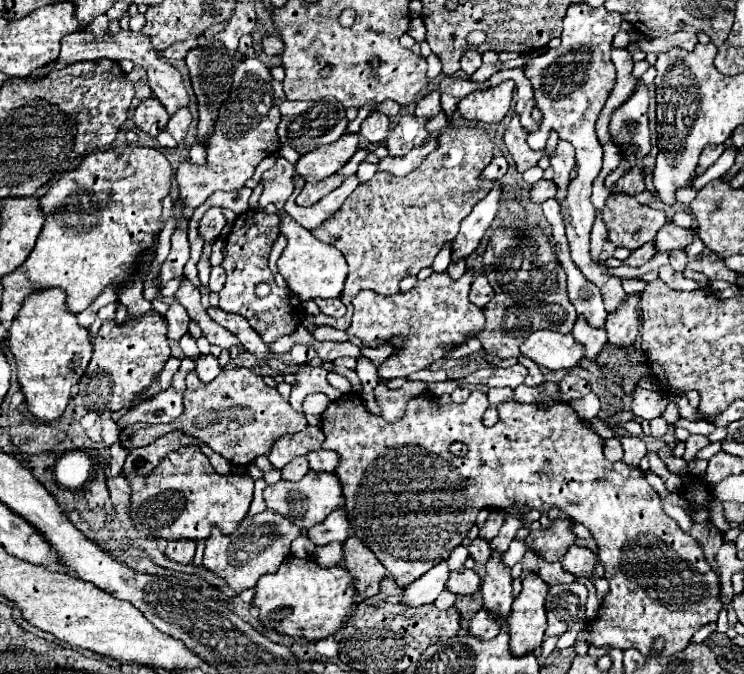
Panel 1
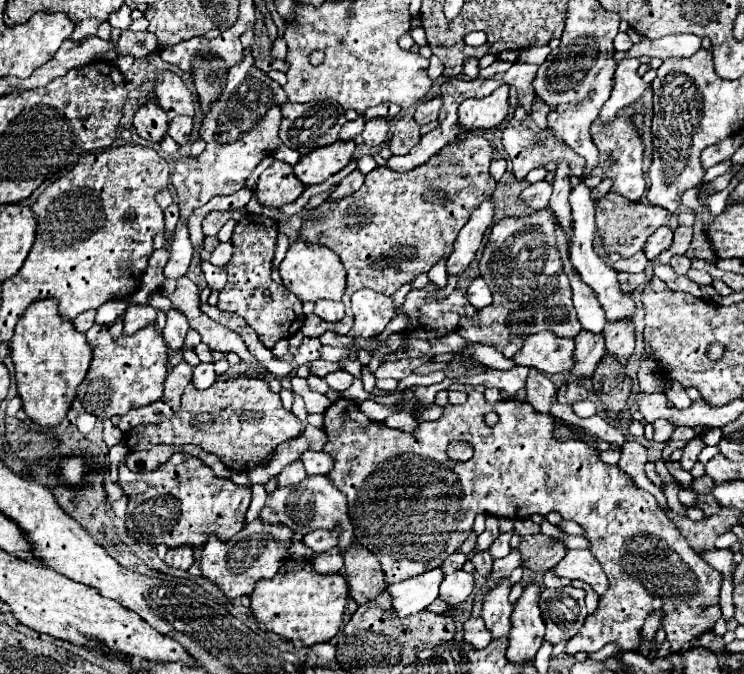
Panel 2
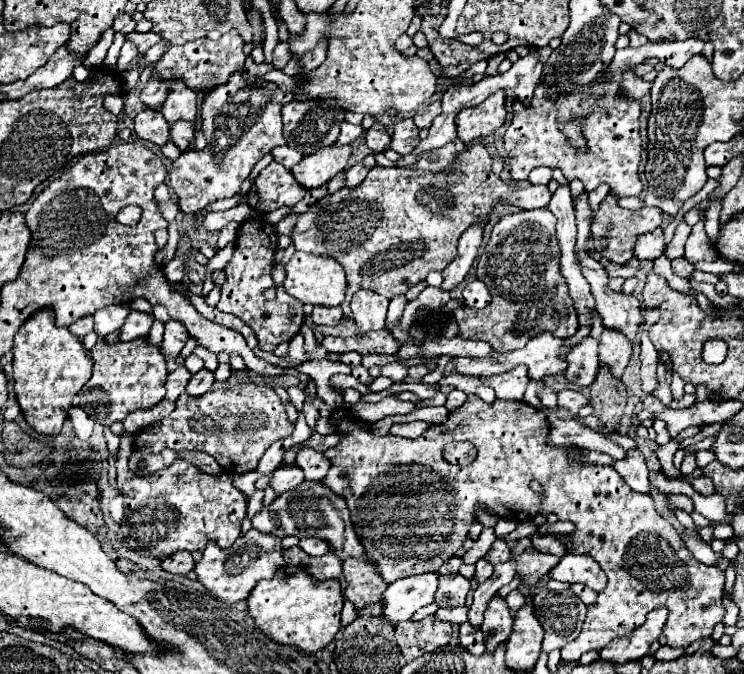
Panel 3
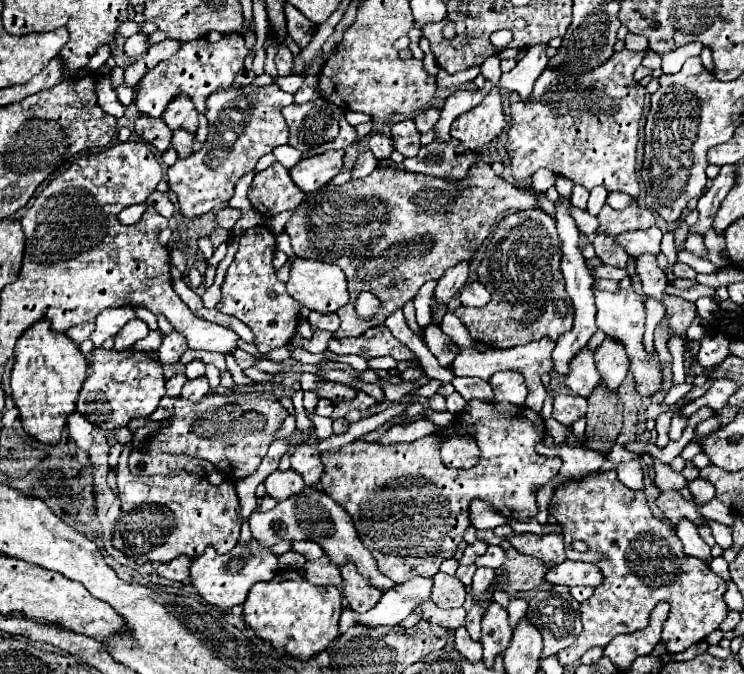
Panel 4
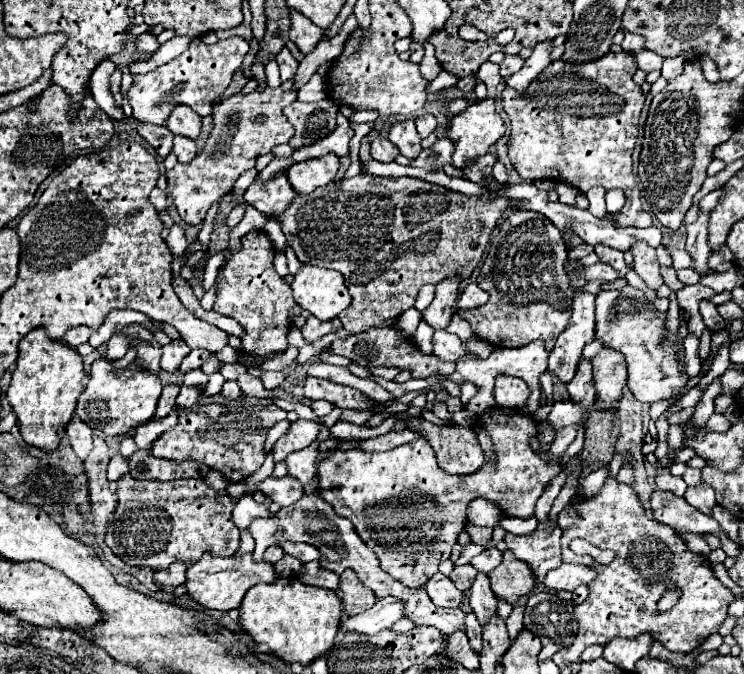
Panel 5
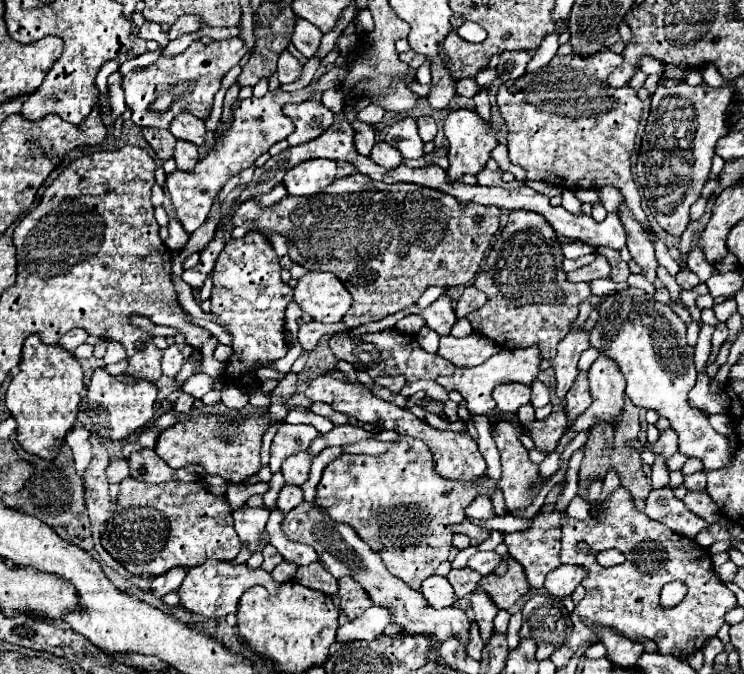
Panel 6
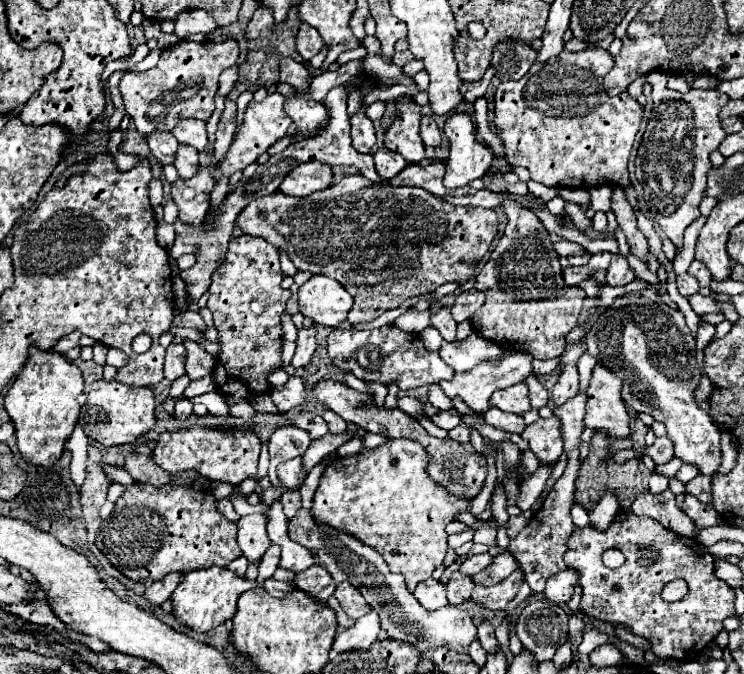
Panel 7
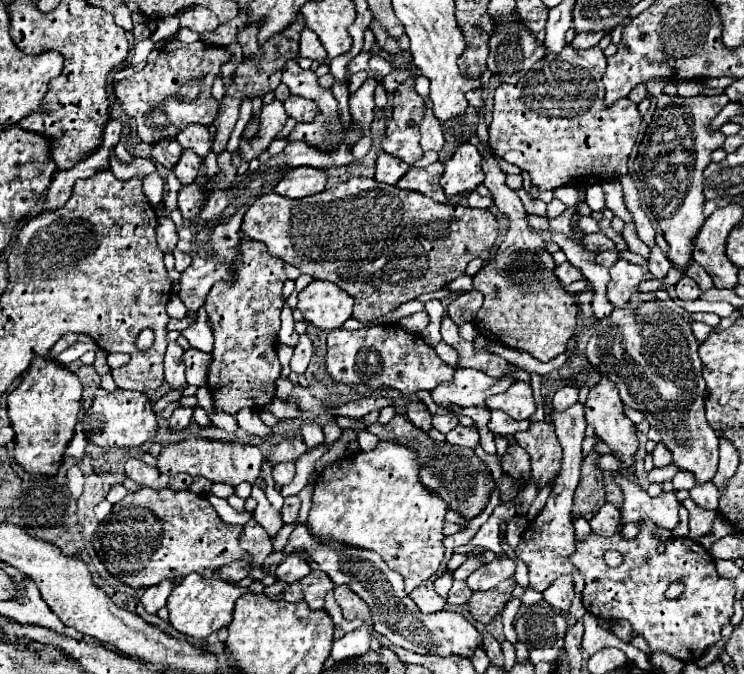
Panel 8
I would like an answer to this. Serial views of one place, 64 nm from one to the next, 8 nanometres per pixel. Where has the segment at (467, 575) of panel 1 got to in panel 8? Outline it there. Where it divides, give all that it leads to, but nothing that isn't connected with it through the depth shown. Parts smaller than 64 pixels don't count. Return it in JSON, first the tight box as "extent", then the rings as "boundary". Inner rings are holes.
{"extent":[410,580,446,612],"boundary":[[[424,580],[418,588],[414,588],[414,592],[410,592],[412,600],[418,604],[418,608],[422,612],[438,612],[446,606],[446,600],[434,590],[434,582],[432,580]]]}

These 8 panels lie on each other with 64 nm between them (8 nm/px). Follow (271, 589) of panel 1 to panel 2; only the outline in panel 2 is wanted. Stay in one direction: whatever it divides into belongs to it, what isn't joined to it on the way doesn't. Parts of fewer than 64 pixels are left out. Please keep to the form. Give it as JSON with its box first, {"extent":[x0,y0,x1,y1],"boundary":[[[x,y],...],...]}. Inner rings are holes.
{"extent":[250,560,350,646],"boundary":[[[286,560],[274,578],[258,580],[250,594],[250,610],[264,630],[314,646],[318,642],[328,642],[340,630],[348,594],[350,588],[346,576],[318,574],[308,560]]]}

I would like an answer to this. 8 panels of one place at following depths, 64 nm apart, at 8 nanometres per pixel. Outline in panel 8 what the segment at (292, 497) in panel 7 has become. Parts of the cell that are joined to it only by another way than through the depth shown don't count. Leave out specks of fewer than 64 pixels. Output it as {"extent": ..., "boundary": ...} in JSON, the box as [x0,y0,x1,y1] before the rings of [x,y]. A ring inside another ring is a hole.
{"extent":[282,496,300,524],"boundary":[[[288,496],[288,498],[284,498],[282,522],[284,522],[284,524],[294,524],[294,520],[298,518],[298,510],[300,510],[300,498],[298,498],[298,496]]]}

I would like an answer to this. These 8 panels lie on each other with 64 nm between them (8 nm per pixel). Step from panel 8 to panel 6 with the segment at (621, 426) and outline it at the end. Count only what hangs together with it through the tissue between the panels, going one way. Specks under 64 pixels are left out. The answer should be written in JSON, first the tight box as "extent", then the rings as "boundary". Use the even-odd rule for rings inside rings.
{"extent":[556,356,626,454],"boundary":[[[598,356],[592,368],[588,370],[590,378],[590,392],[592,392],[592,406],[582,412],[562,434],[562,440],[556,446],[556,452],[562,454],[564,448],[574,440],[574,436],[582,430],[598,422],[616,422],[620,410],[624,406],[624,388],[626,380],[620,366],[610,356]]]}

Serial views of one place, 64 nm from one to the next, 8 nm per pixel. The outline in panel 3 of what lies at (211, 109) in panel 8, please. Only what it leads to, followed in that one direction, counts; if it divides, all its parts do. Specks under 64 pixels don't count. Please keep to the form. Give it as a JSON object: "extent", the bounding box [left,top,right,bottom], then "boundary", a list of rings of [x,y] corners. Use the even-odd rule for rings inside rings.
{"extent":[140,30,246,108],"boundary":[[[236,30],[230,34],[224,34],[217,41],[202,37],[194,42],[186,42],[184,46],[172,46],[156,62],[154,78],[142,88],[140,100],[148,108],[160,108],[160,104],[164,102],[164,92],[168,90],[166,80],[170,80],[170,78],[182,78],[188,84],[188,88],[194,88],[194,90],[212,90],[214,86],[224,84],[234,70],[240,70],[244,66],[246,56],[244,56],[242,48],[244,48],[244,40],[240,38],[240,34]]]}

